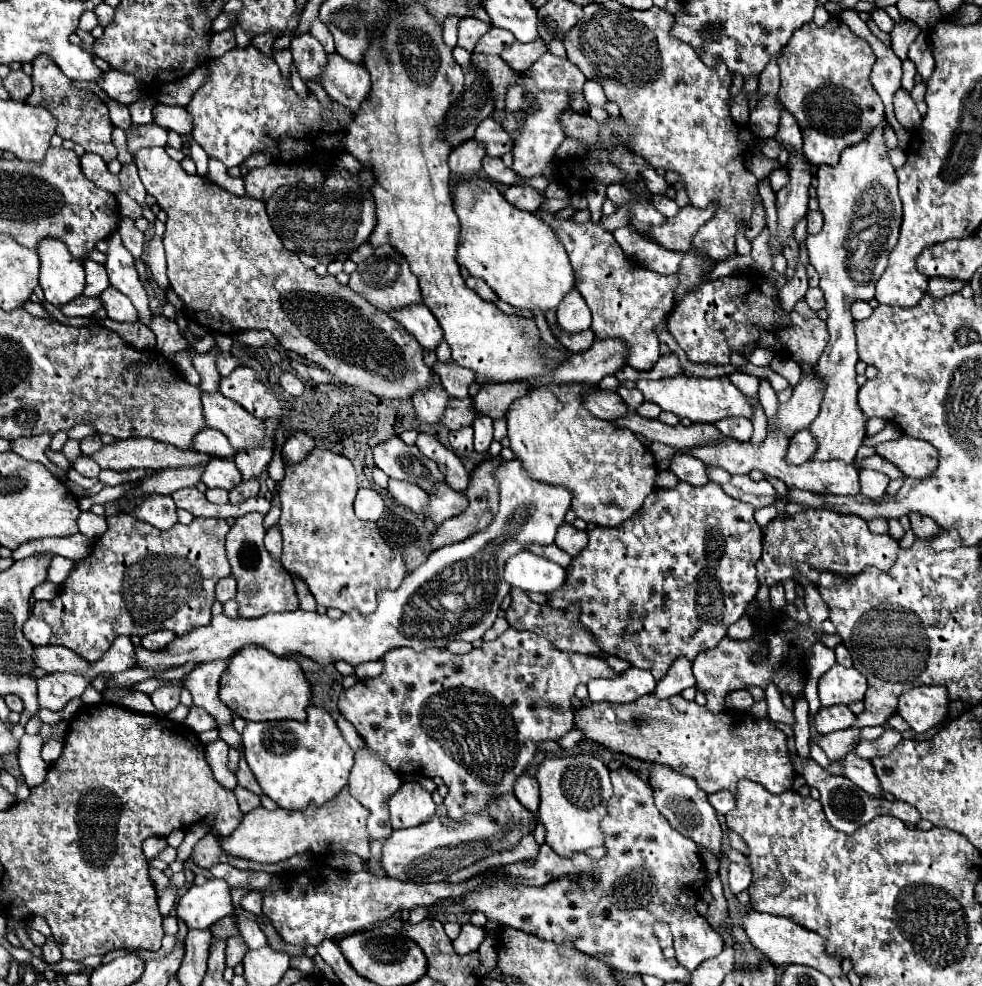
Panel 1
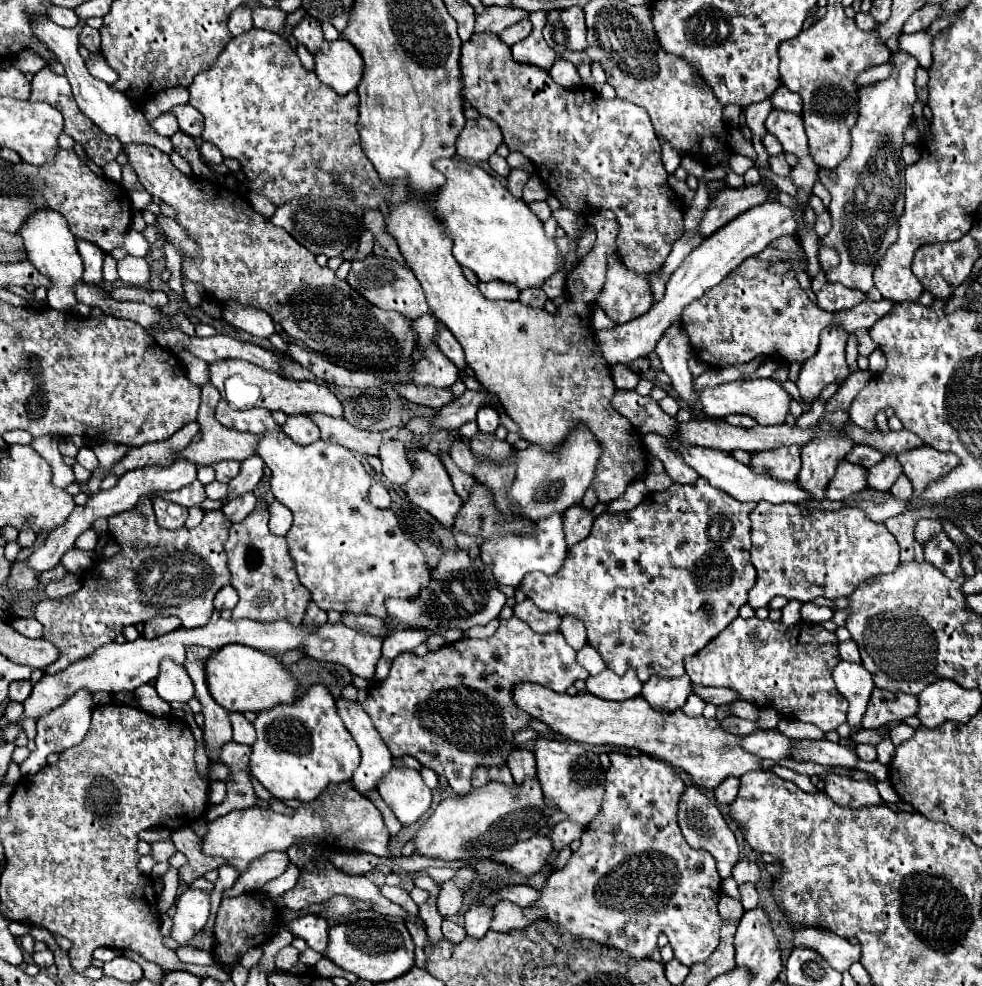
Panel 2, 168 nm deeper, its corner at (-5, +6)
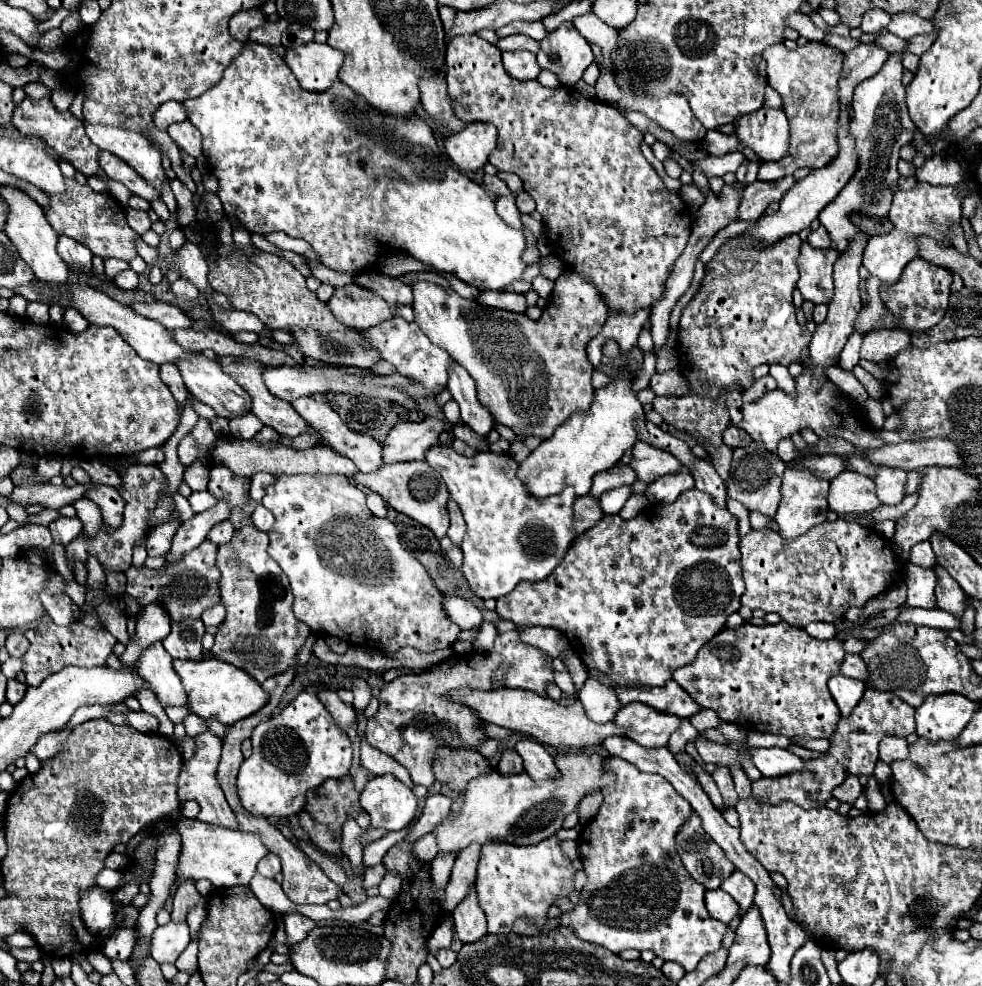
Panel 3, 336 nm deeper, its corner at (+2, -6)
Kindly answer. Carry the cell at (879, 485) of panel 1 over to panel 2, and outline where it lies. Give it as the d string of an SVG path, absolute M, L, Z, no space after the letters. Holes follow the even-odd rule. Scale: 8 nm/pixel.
M886 455L884 461L868 469L868 487L876 491L890 491L892 483L902 473L902 465L896 461L894 455Z

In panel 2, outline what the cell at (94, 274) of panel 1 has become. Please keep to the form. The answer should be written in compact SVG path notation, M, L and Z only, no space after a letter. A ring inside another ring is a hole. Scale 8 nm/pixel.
M78 241L78 253L84 261L84 277L82 281L88 285L102 283L102 263L104 263L104 251L100 251L94 243Z

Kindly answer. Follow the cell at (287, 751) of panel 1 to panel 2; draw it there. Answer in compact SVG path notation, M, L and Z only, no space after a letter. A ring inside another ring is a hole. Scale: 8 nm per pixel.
M324 685L310 687L308 693L292 705L278 705L272 711L258 713L258 719L254 721L254 729L258 737L256 743L252 745L250 771L278 799L298 799L302 803L310 803L328 785L350 781L354 769L360 763L360 749L356 747L356 741L344 727L336 711L336 701Z

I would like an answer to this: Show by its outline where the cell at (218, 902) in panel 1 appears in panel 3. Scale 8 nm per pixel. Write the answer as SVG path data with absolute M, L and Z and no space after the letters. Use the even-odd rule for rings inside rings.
M167 923L153 931L151 939L151 957L157 963L175 963L175 959L189 945L189 927L187 923Z

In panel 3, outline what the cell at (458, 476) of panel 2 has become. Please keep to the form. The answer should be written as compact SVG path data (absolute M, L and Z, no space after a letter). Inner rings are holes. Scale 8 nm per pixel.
M449 501L447 509L449 509L449 517L451 517L451 527L449 527L449 531L447 531L447 537L449 537L455 545L461 545L461 539L463 539L463 535L465 535L465 519L463 519L461 509L457 507L455 501Z

